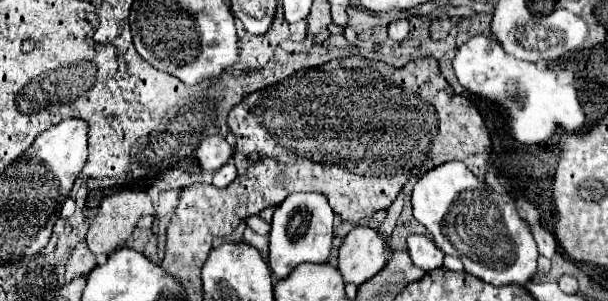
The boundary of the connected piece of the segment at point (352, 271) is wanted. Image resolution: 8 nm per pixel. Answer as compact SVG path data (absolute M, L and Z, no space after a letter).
M355 227L339 247L337 269L345 283L361 285L389 261L385 239L371 227Z

